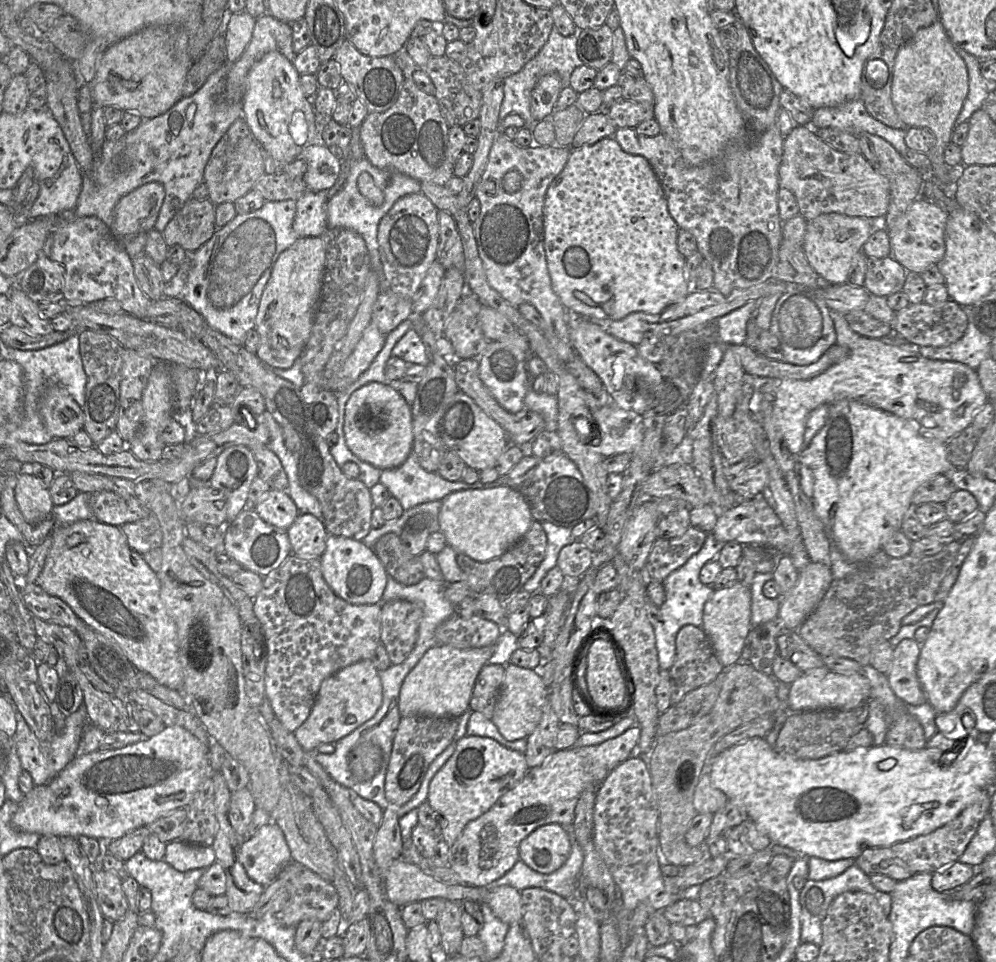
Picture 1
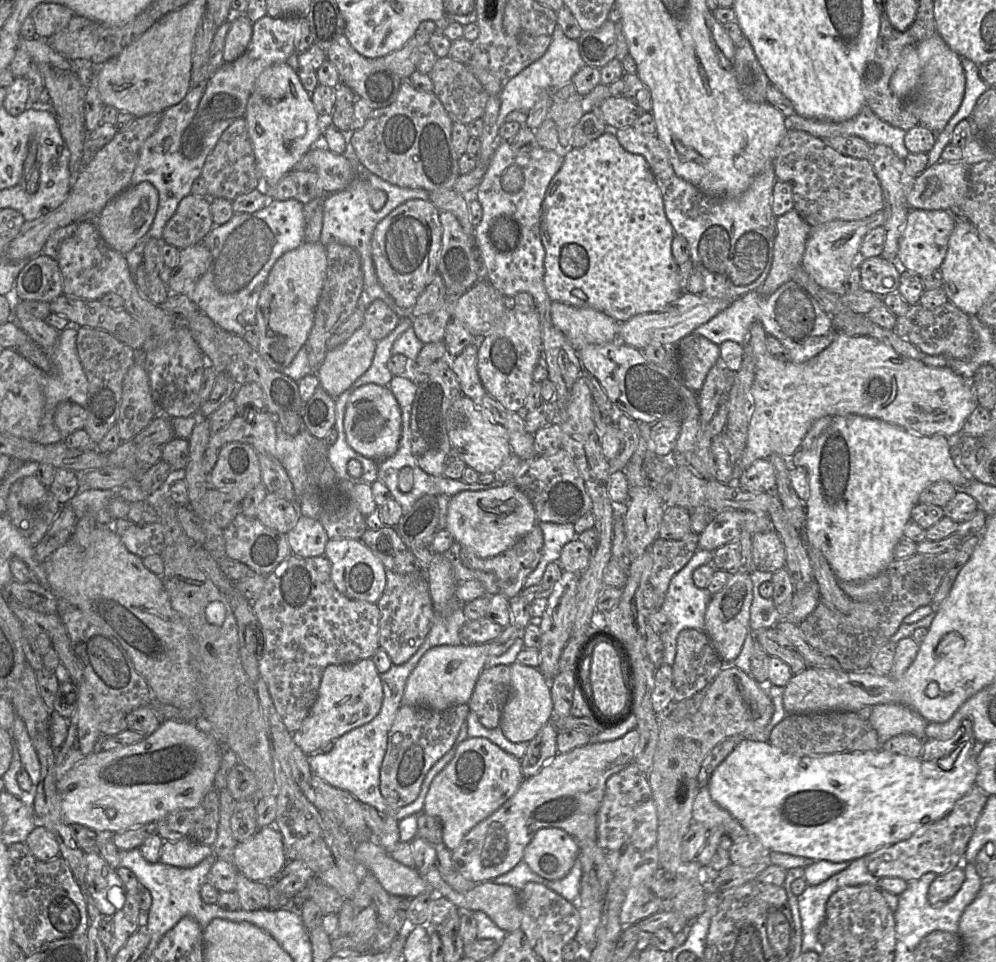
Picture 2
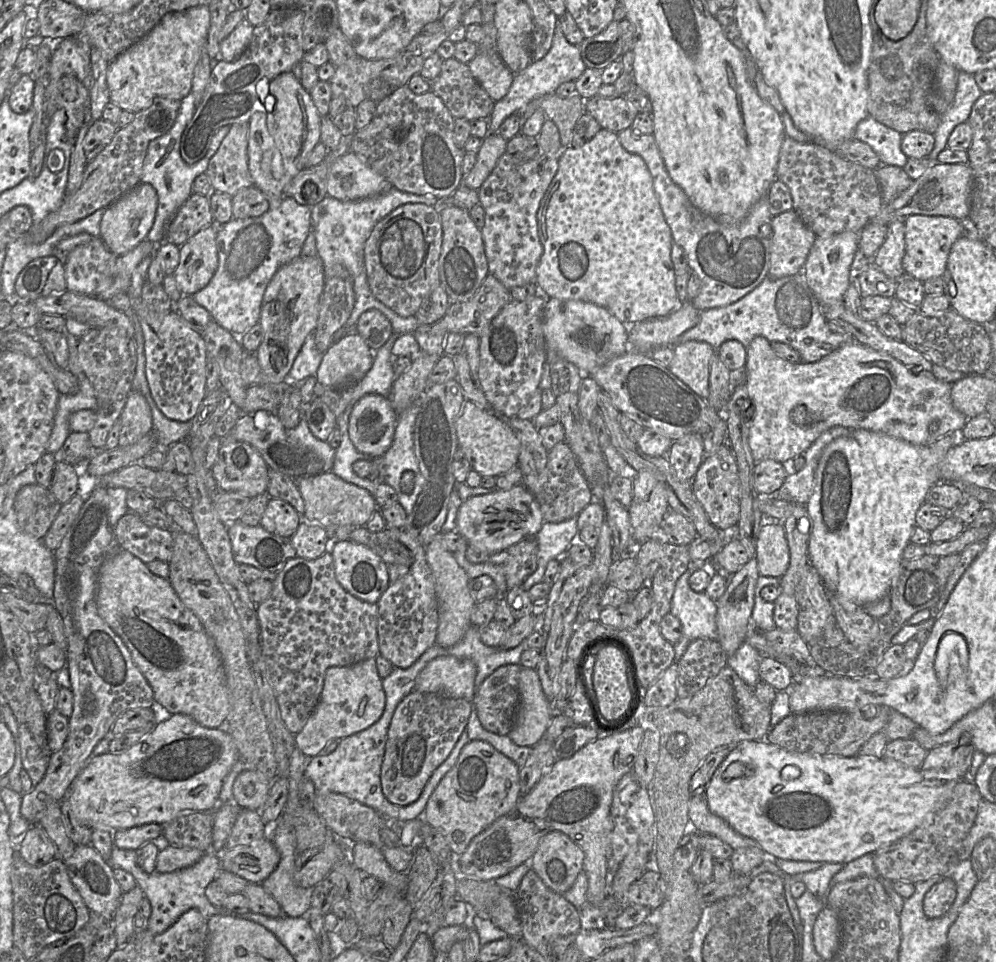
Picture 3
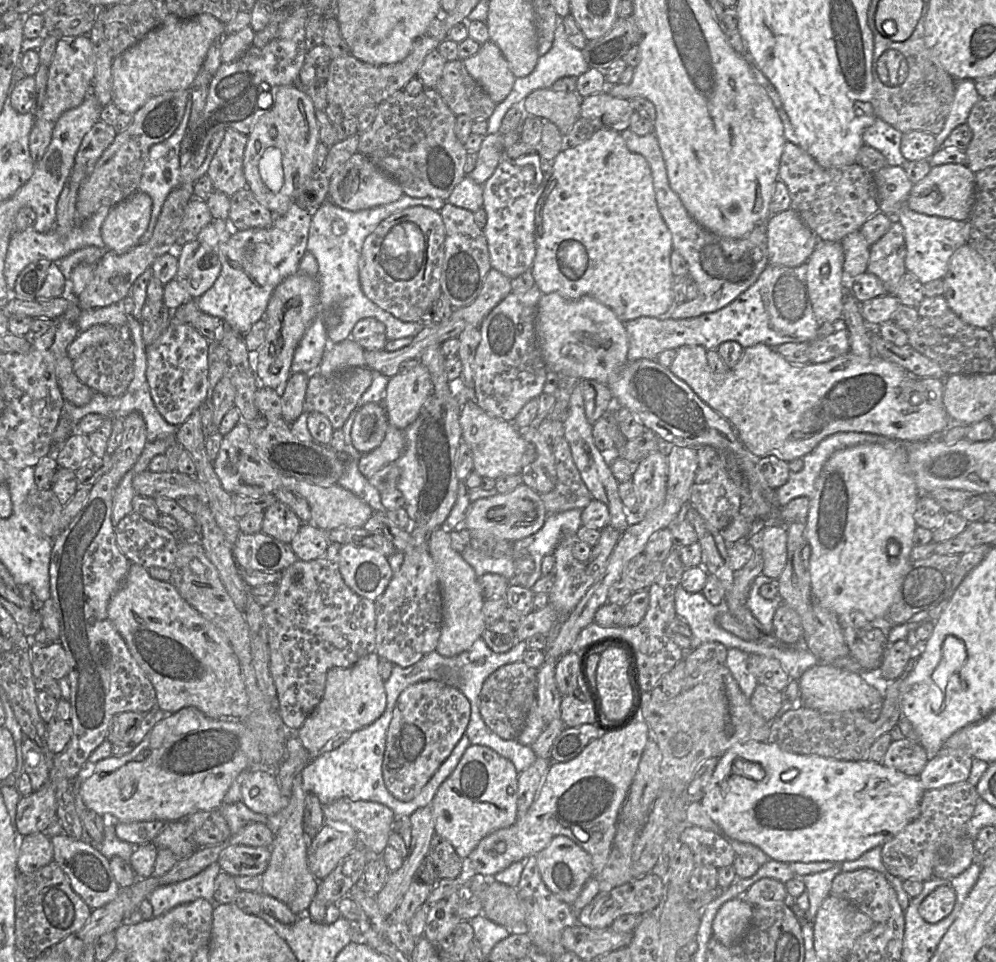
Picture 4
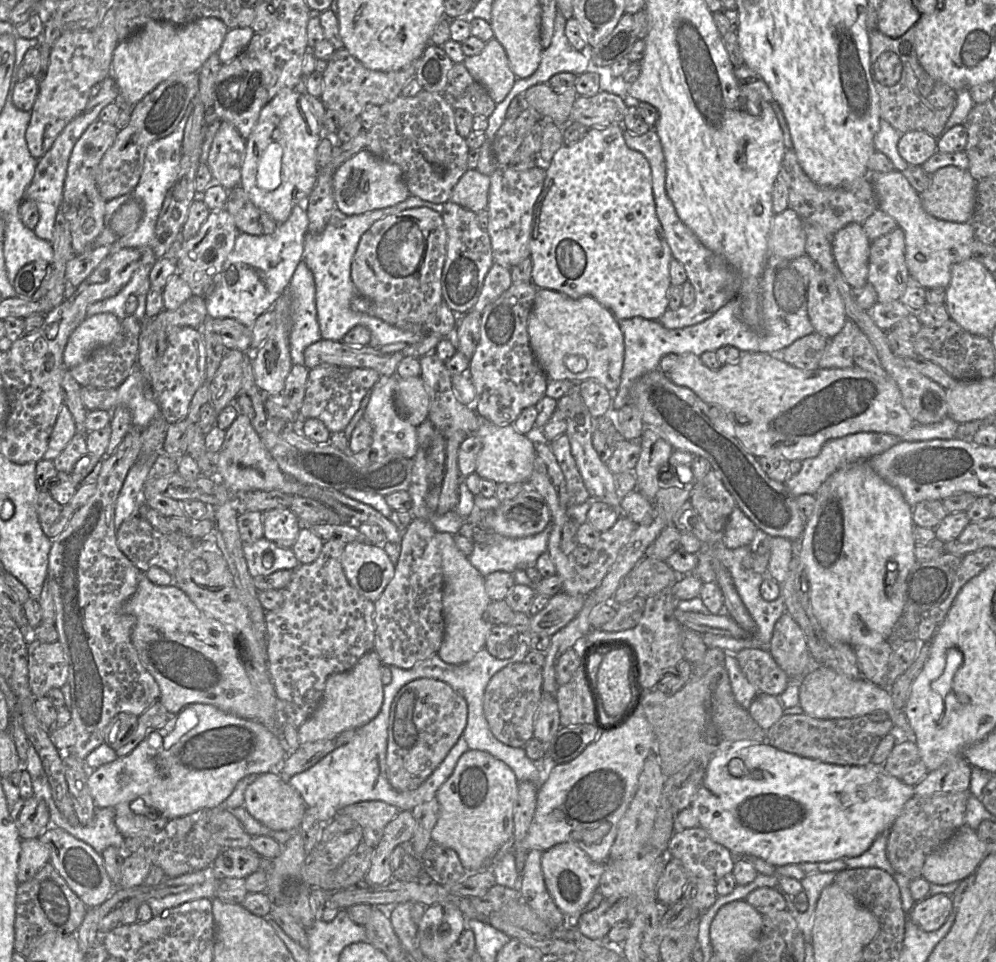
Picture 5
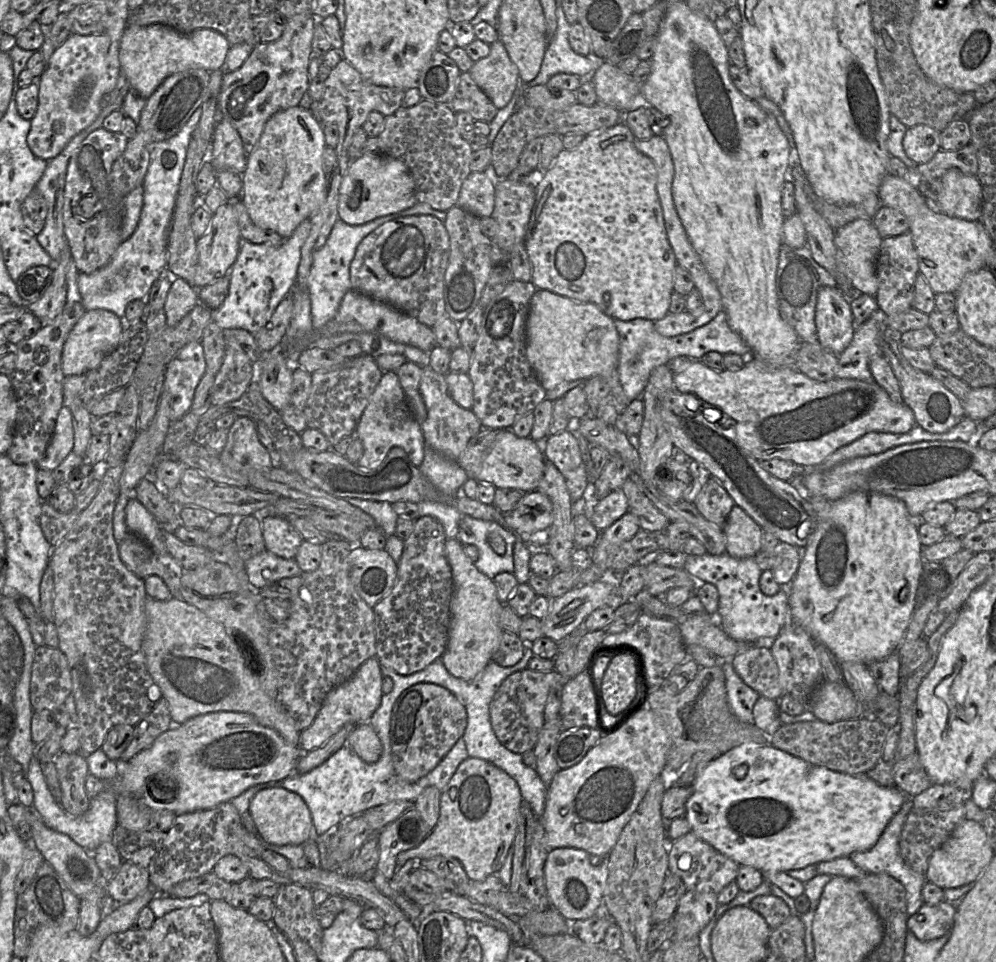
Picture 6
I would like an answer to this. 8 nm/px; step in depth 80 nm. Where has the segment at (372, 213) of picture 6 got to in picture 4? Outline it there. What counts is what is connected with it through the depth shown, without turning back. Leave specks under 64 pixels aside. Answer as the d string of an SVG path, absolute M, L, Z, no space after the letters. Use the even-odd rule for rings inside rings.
M356 152L332 175L328 199L340 208L359 211L397 201L404 194L399 183L375 166L366 156Z

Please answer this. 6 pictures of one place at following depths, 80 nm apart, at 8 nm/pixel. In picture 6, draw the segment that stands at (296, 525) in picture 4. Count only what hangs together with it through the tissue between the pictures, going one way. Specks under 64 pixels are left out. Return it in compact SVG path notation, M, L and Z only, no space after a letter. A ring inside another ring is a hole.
M266 516L261 526L265 550L285 559L294 558L303 538L286 517Z

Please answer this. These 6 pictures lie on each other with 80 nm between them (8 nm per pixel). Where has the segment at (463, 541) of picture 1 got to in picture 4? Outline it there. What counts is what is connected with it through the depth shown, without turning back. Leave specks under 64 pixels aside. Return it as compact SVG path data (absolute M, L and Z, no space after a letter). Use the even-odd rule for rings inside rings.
M522 483L509 493L480 498L471 502L463 522L472 537L518 541L537 533L549 514L539 493Z

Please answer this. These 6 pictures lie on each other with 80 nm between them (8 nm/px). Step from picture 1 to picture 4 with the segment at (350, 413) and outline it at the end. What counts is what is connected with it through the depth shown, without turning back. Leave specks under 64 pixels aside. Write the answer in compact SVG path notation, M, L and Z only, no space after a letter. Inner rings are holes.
M370 402L358 411L351 429L352 444L361 453L369 453L383 441L389 420L382 403Z

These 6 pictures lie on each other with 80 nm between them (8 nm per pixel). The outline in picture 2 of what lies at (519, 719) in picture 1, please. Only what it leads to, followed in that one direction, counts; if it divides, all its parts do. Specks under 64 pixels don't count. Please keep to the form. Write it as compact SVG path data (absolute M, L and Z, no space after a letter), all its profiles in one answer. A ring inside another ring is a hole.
M515 662L511 666L510 696L503 707L500 728L514 743L529 743L545 724L554 719L550 681L535 667Z

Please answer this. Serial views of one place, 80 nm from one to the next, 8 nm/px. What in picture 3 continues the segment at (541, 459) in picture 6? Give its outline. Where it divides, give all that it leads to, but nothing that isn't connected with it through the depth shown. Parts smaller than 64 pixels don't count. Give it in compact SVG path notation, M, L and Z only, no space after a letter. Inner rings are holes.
M465 399L456 420L458 446L466 454L471 469L479 475L498 476L518 465L520 442L513 430L495 416L491 411L479 407L471 400Z

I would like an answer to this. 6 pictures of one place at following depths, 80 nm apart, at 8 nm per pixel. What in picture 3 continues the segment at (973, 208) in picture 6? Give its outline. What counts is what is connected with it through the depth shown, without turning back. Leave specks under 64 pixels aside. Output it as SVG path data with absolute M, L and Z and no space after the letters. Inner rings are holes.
M932 162L926 172L892 202L884 204L870 221L888 225L910 214L947 216L963 219L969 216L972 198L973 171L969 164Z

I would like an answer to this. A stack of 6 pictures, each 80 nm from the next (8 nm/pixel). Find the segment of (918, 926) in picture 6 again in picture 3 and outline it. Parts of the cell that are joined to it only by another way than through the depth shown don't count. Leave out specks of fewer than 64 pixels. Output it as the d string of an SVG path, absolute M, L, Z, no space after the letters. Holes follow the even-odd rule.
M950 876L933 885L925 894L923 910L928 918L935 919L945 915L951 908L957 896L957 886Z

